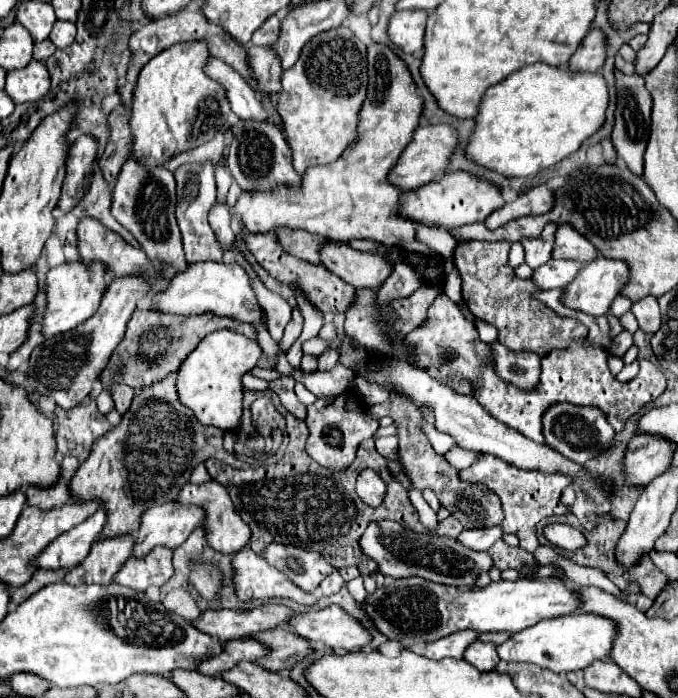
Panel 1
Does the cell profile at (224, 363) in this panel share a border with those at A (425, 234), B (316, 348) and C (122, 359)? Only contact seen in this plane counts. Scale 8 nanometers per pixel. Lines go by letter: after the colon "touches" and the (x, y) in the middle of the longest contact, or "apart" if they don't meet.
A: apart
B: apart
C: touches (211, 333)

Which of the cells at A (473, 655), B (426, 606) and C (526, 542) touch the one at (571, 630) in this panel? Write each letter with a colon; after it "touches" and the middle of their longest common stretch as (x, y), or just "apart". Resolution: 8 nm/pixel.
A: touches (497, 653)
B: touches (545, 619)
C: apart

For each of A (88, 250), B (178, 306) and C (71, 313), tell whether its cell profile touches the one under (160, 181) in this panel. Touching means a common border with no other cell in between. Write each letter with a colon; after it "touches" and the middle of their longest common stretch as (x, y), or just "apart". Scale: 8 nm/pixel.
A: touches (150, 261)
B: touches (178, 273)
C: apart

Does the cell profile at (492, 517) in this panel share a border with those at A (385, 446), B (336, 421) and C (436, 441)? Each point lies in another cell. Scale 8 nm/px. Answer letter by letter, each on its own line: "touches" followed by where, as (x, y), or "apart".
A: touches (397, 446)
B: touches (369, 414)
C: touches (428, 439)

